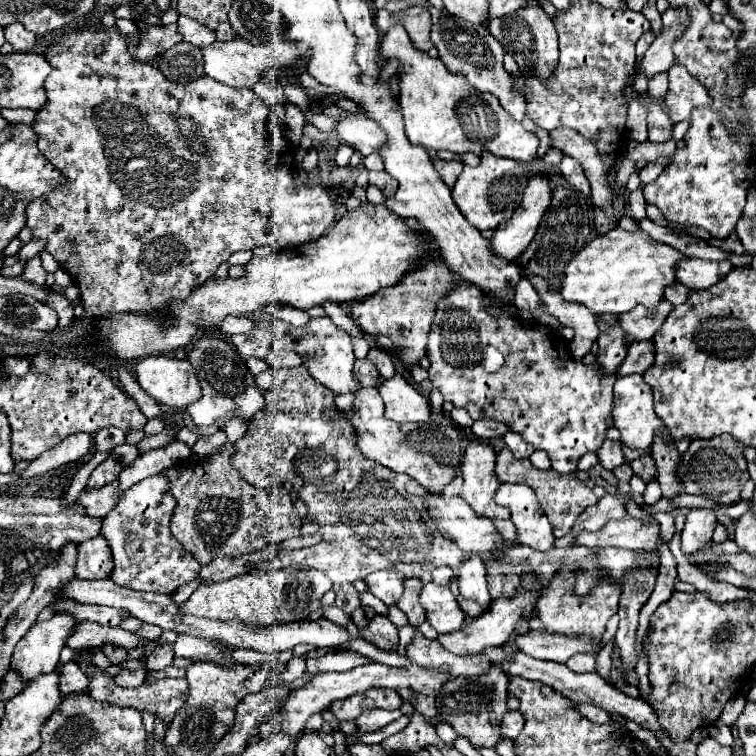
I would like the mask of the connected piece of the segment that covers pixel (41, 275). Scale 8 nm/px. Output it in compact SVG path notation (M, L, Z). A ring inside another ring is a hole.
M34 257L34 259L30 259L30 261L28 261L28 265L26 265L26 269L24 269L24 275L22 275L22 277L24 277L24 279L28 279L28 281L34 281L34 283L38 283L38 285L44 285L46 271L44 271L44 267L42 267L40 257Z

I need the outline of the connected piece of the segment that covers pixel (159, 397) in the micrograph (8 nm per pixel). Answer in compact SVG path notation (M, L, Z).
M144 357L136 365L136 381L152 399L172 409L186 409L200 399L200 385L186 359Z

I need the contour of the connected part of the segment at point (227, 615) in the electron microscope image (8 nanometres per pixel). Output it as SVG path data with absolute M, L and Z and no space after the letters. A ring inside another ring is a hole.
M280 567L272 571L250 571L230 577L220 583L200 585L182 605L180 613L190 613L206 619L240 619L250 625L276 625L304 621L320 607L322 595L332 587L332 581L316 569ZM304 585L312 587L304 587Z

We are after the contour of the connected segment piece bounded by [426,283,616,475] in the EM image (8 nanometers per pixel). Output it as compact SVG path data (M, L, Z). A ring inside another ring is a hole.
M458 283L444 299L440 299L438 307L436 307L436 315L432 319L432 327L428 333L428 347L426 347L426 355L430 355L430 381L432 385L444 395L446 401L454 403L454 407L464 407L472 419L496 419L496 421L504 421L512 431L520 433L524 441L530 441L536 449L544 449L550 455L552 461L552 469L566 475L566 473L574 473L578 459L588 453L588 451L596 451L602 441L606 439L606 427L612 427L612 387L616 381L616 375L608 375L602 377L602 373L598 373L598 365L584 365L580 361L574 361L566 349L564 339L558 335L558 331L540 325L536 321L520 321L516 319L516 315L504 315L500 321L494 321L484 309L482 309L482 291L474 285L468 283Z

